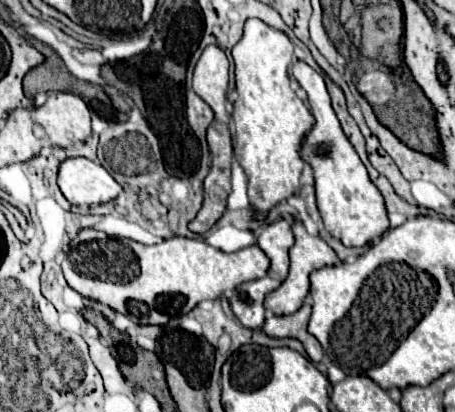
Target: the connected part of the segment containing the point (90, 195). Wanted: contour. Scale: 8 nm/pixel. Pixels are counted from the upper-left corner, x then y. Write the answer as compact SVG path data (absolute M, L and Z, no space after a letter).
M67 158L59 168L59 190L75 206L93 206L115 200L123 188L99 162Z

